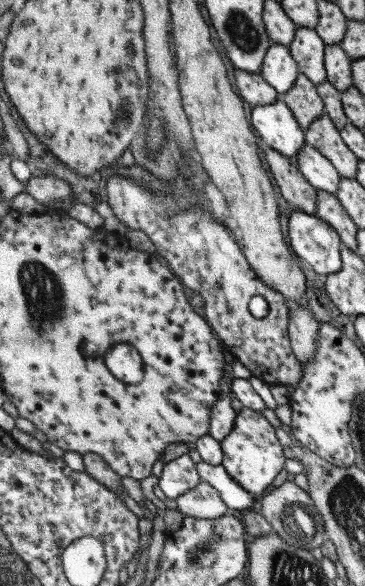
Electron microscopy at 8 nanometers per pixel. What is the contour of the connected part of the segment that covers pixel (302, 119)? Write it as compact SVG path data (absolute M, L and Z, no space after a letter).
M300 72L292 86L280 94L280 99L302 130L308 128L310 123L323 113L323 102L316 92L315 84Z

